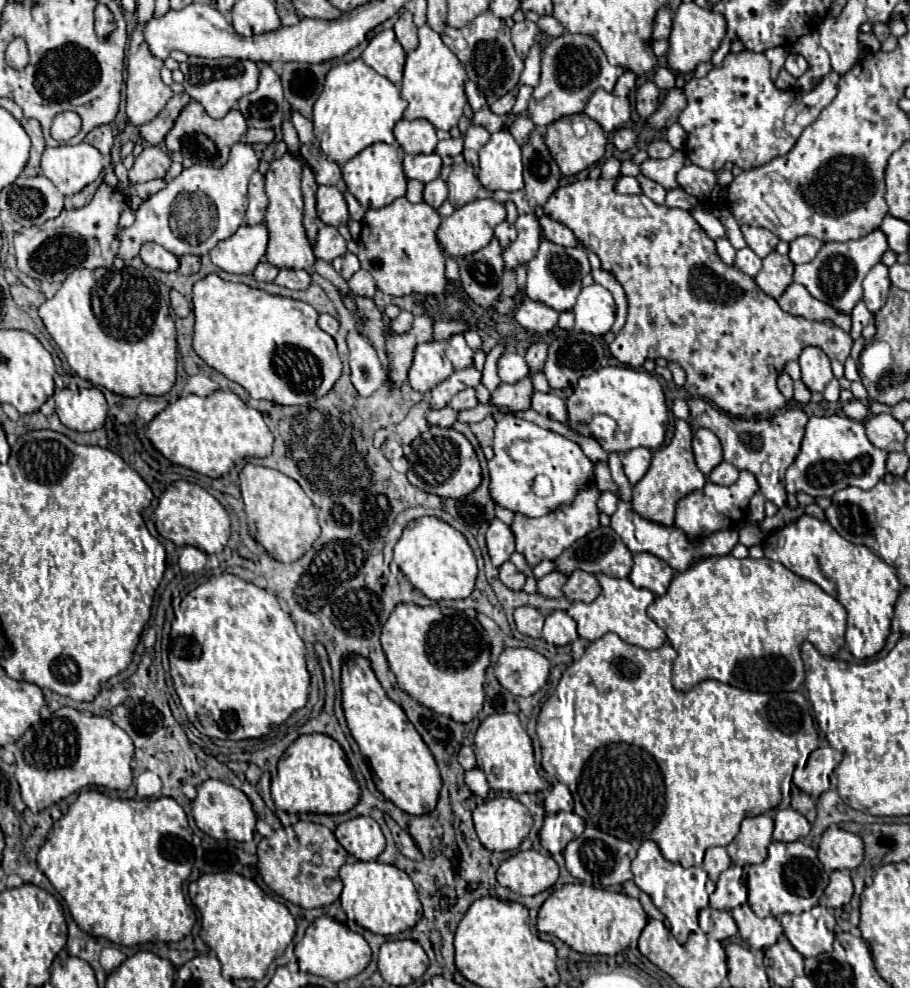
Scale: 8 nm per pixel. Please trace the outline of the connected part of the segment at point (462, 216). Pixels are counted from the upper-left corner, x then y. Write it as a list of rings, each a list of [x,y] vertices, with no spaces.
[[[476,199],[464,207],[456,209],[450,217],[446,217],[436,231],[436,239],[448,257],[460,259],[464,255],[476,253],[478,249],[486,247],[490,243],[490,239],[494,237],[494,227],[498,223],[502,223],[504,219],[506,219],[506,209],[502,203],[496,203],[494,199]]]

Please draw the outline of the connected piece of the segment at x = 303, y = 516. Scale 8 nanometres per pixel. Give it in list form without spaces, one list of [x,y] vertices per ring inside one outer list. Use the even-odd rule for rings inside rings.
[[[247,463],[240,473],[240,491],[248,519],[256,523],[256,541],[282,563],[300,559],[320,535],[312,499],[288,475],[268,467]]]

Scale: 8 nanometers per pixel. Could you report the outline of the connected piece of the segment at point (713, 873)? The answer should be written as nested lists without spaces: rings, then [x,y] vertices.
[[[710,847],[704,855],[702,867],[704,871],[708,871],[708,877],[716,883],[718,875],[730,867],[730,857],[726,853],[726,847]]]

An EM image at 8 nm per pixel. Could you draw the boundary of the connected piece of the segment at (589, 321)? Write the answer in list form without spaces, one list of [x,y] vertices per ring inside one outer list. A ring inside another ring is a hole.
[[[594,283],[582,289],[572,311],[576,315],[576,331],[584,331],[590,335],[606,335],[614,323],[616,303],[606,287]]]

